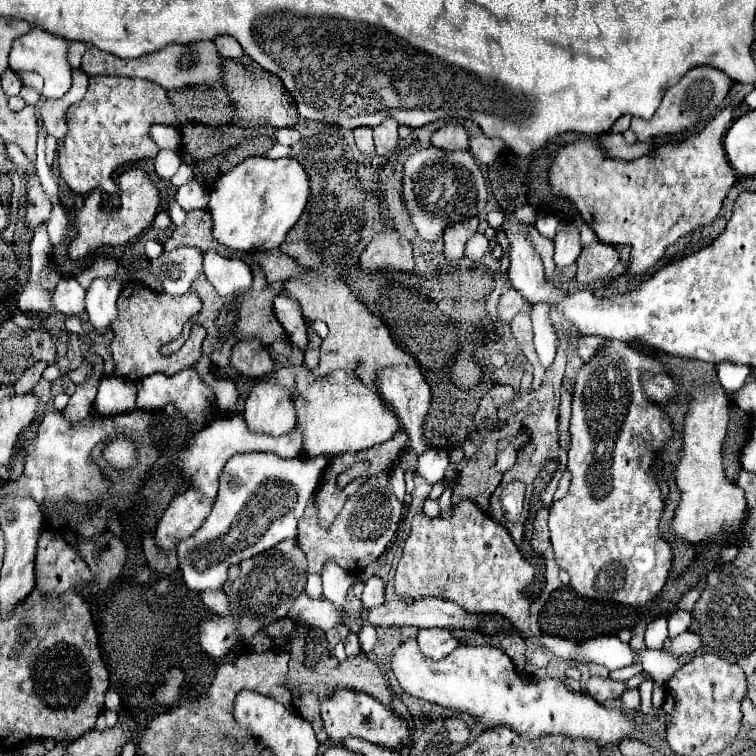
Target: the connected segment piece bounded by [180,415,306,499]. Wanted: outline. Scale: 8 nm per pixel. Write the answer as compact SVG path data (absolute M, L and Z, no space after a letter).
M230 415L230 417L224 417L224 419L216 419L206 429L202 429L194 437L190 437L190 441L180 451L180 465L182 465L182 473L192 479L192 485L196 489L204 491L206 497L214 499L216 491L218 491L220 471L224 469L224 465L228 463L230 457L242 455L242 453L274 453L274 455L278 455L282 459L306 457L302 441L304 441L304 433L298 427L294 427L286 435L272 437L272 435L250 431L242 415Z

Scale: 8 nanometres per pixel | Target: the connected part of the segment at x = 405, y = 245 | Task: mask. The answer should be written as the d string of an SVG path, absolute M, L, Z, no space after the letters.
M396 229L380 231L372 237L360 257L360 265L364 269L386 269L394 267L398 271L412 271L412 245L410 241Z

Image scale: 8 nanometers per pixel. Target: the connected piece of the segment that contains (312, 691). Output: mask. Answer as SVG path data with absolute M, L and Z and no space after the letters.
M296 621L296 627L294 627L294 633L290 635L288 639L288 653L290 653L290 661L288 666L288 673L284 677L284 687L292 691L292 703L294 703L294 709L310 721L312 725L316 739L320 743L324 743L328 740L328 736L323 726L322 717L320 717L320 705L322 697L328 697L330 693L334 693L336 689L356 689L356 691L362 691L362 693L368 693L372 697L376 697L380 703L384 703L386 707L390 707L390 691L386 687L386 681L384 681L384 675L380 671L380 667L370 661L368 657L364 657L362 653L358 657L354 657L352 661L346 661L346 663L338 663L336 658L332 655L324 655L314 667L306 667L304 665L304 645L306 645L306 637L308 637L308 625Z

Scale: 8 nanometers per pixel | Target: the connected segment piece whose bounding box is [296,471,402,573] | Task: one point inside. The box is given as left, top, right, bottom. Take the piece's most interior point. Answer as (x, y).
(368, 522)

